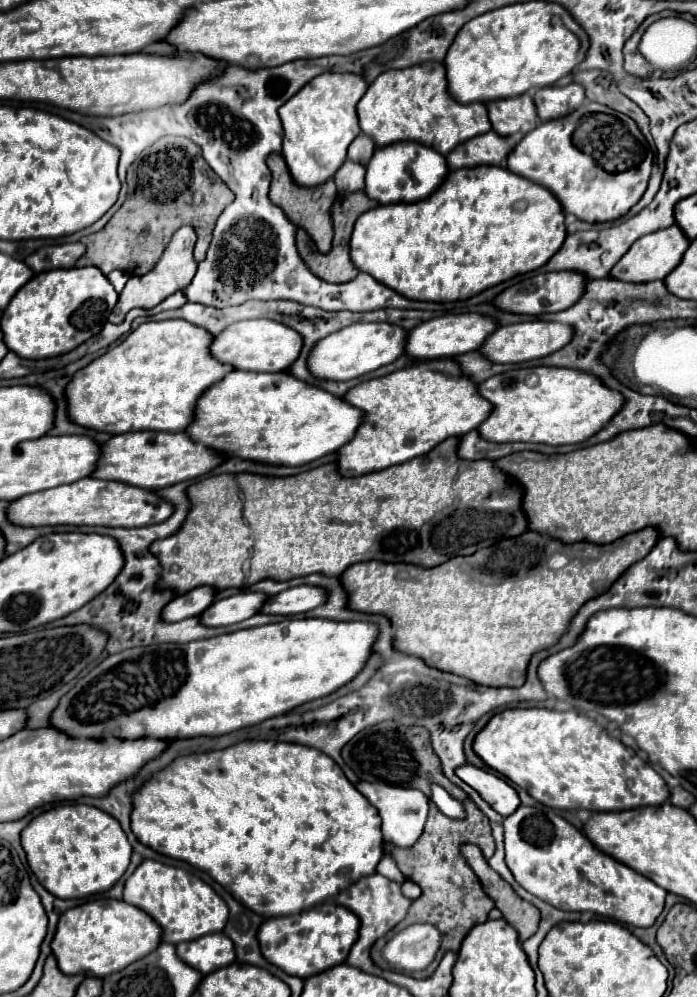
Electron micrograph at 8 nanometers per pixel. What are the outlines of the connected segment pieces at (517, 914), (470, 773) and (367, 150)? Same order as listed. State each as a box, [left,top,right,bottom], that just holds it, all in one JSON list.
[[461,844,539,942],[457,764,519,816],[347,134,375,166]]

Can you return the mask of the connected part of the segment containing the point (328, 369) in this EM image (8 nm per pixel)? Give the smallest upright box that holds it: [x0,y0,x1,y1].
[309,322,409,380]

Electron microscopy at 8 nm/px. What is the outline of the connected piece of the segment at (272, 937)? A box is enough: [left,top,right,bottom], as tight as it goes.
[259,902,359,978]

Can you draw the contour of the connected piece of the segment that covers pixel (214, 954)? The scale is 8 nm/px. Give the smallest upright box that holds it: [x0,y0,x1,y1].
[177,932,235,976]

